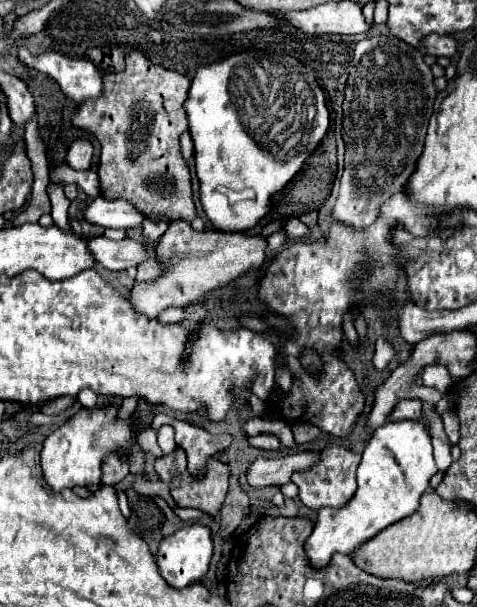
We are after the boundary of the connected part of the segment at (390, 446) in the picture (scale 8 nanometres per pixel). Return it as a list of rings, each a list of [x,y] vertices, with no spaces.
[[[394,421],[378,427],[362,453],[362,461],[356,471],[358,489],[354,497],[338,511],[332,511],[330,507],[318,511],[314,531],[304,543],[312,567],[324,569],[334,553],[352,555],[376,533],[412,515],[418,509],[418,499],[426,491],[428,481],[436,471],[430,435],[422,423]]]

